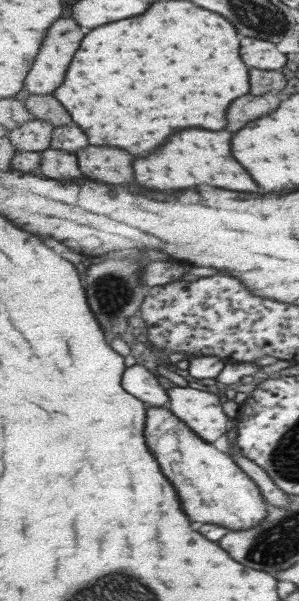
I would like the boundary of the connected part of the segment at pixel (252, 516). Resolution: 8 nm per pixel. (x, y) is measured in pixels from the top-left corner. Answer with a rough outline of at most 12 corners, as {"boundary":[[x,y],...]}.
{"boundary":[[169,405],[145,437],[193,521],[269,517],[257,482]]}

